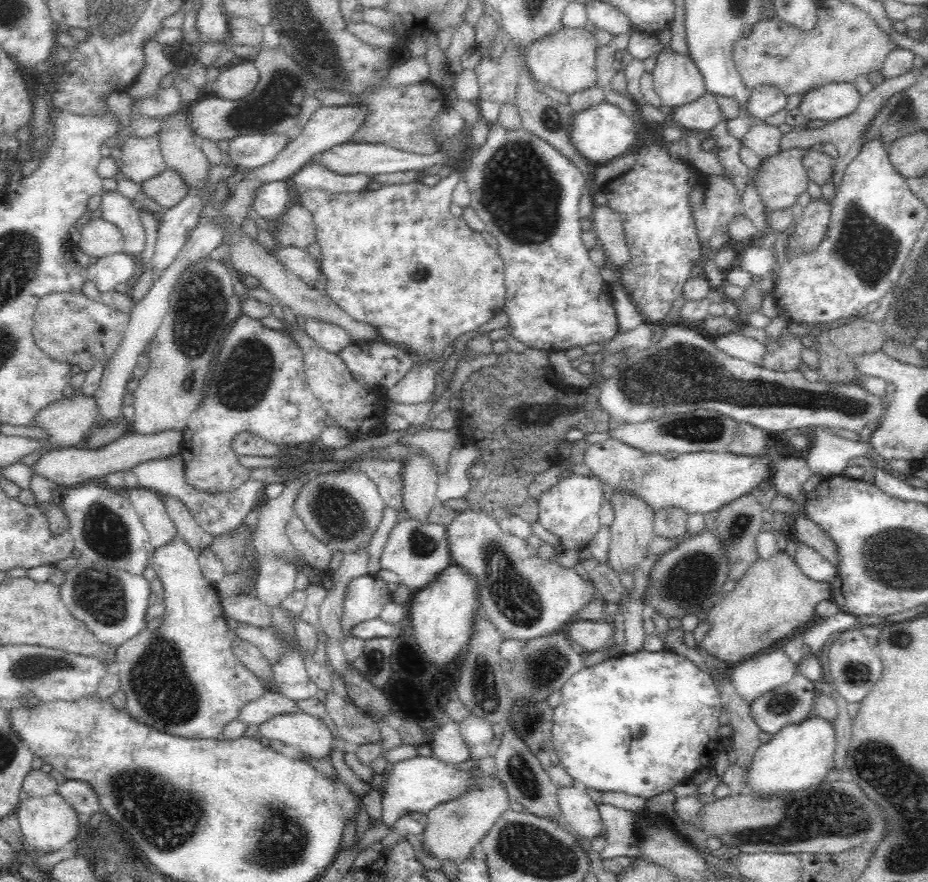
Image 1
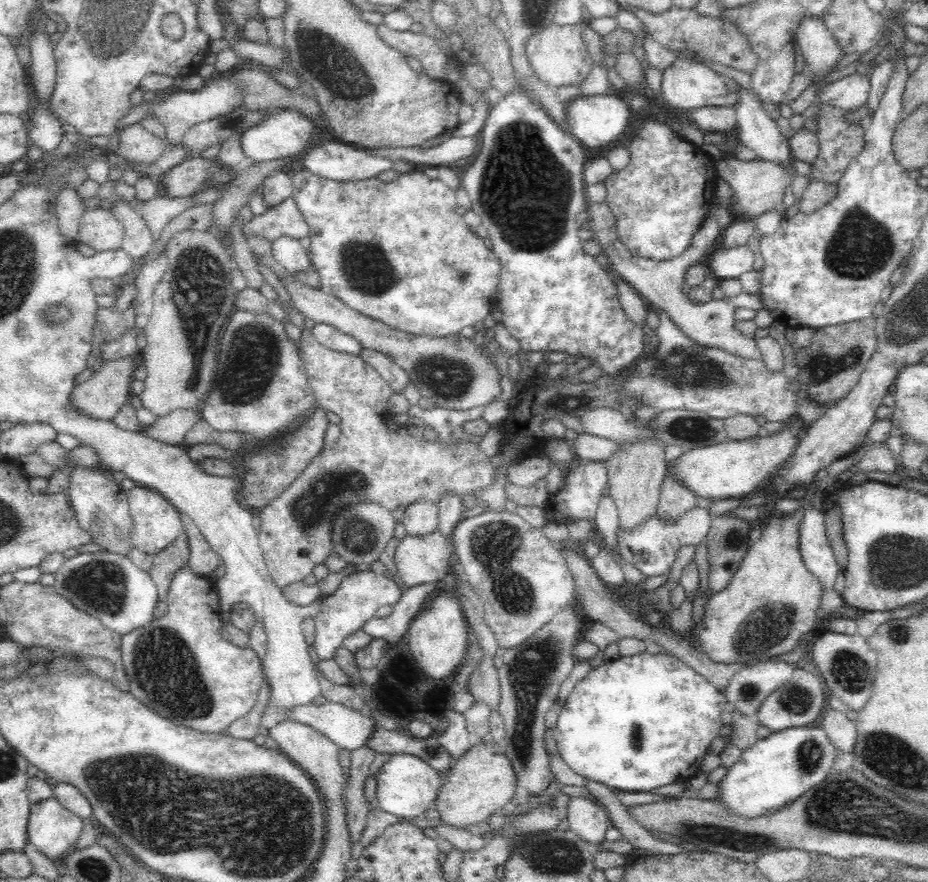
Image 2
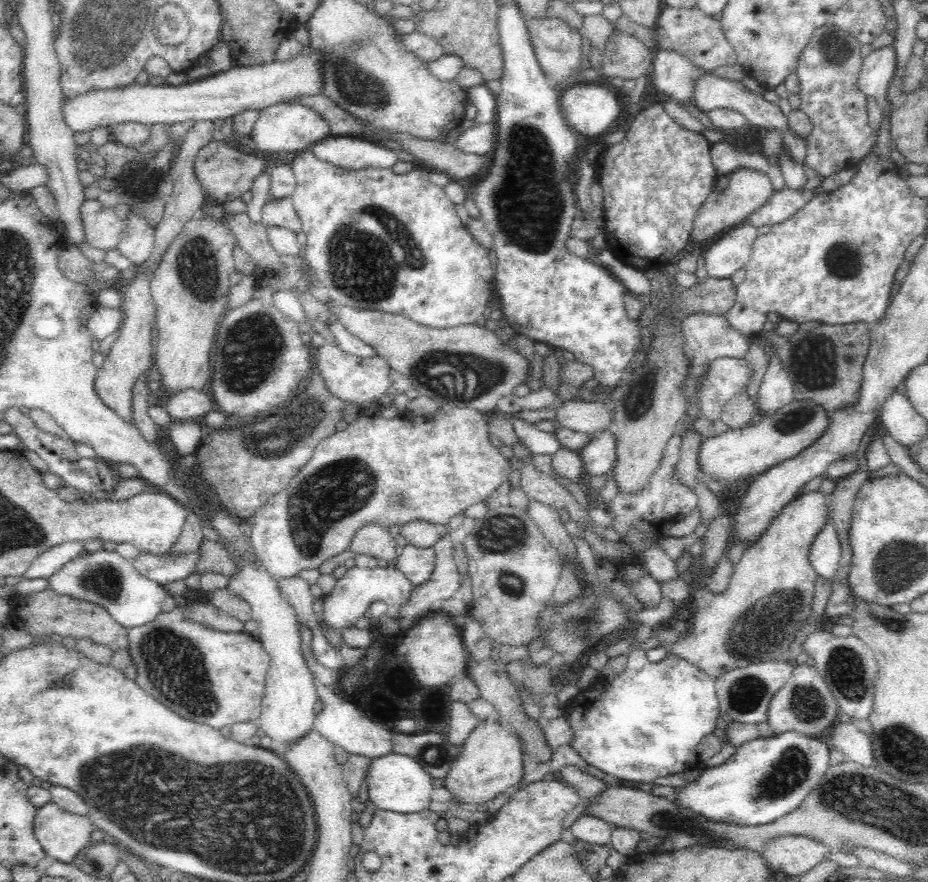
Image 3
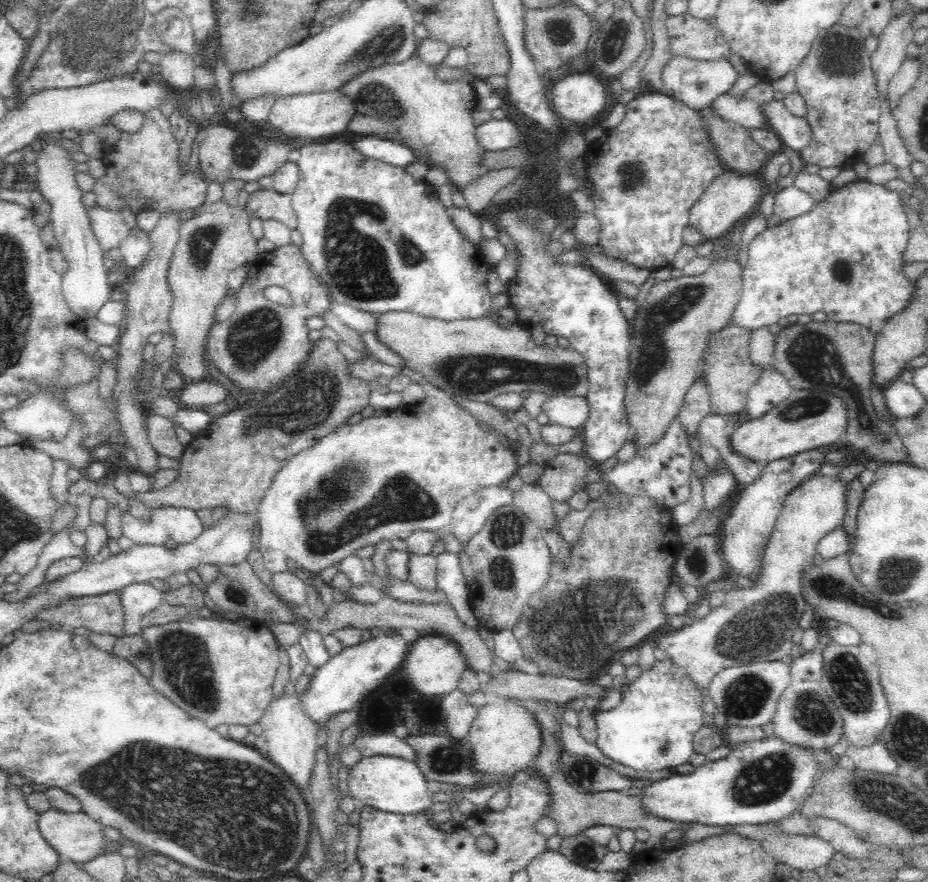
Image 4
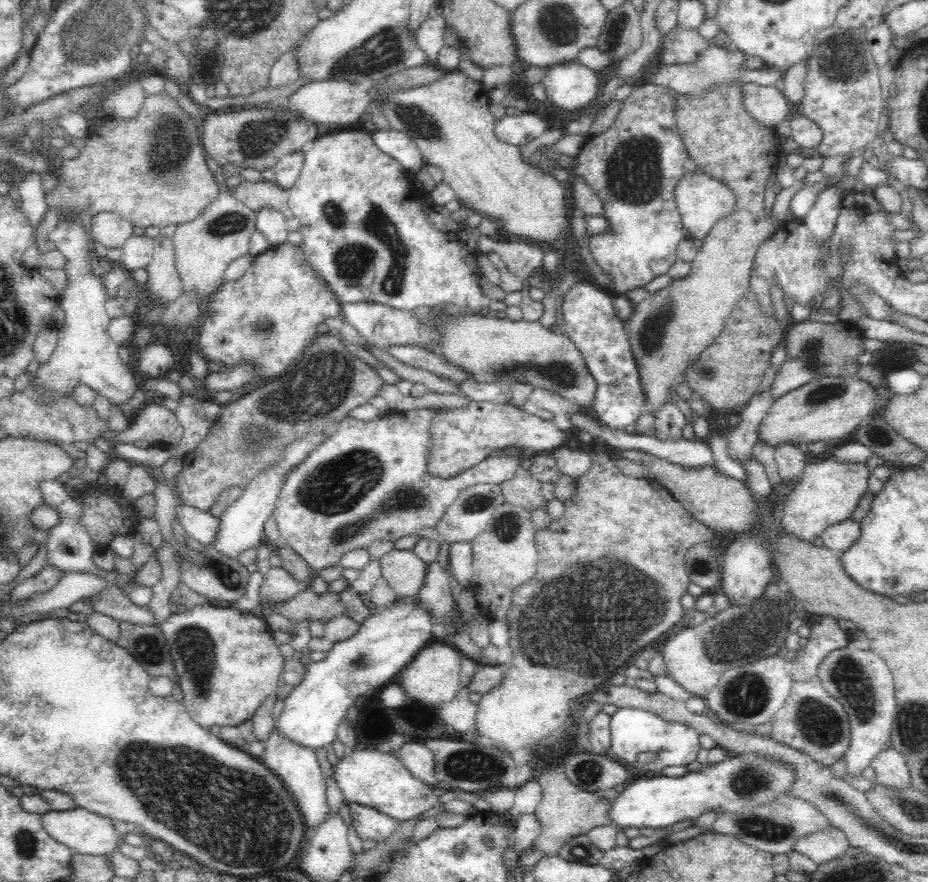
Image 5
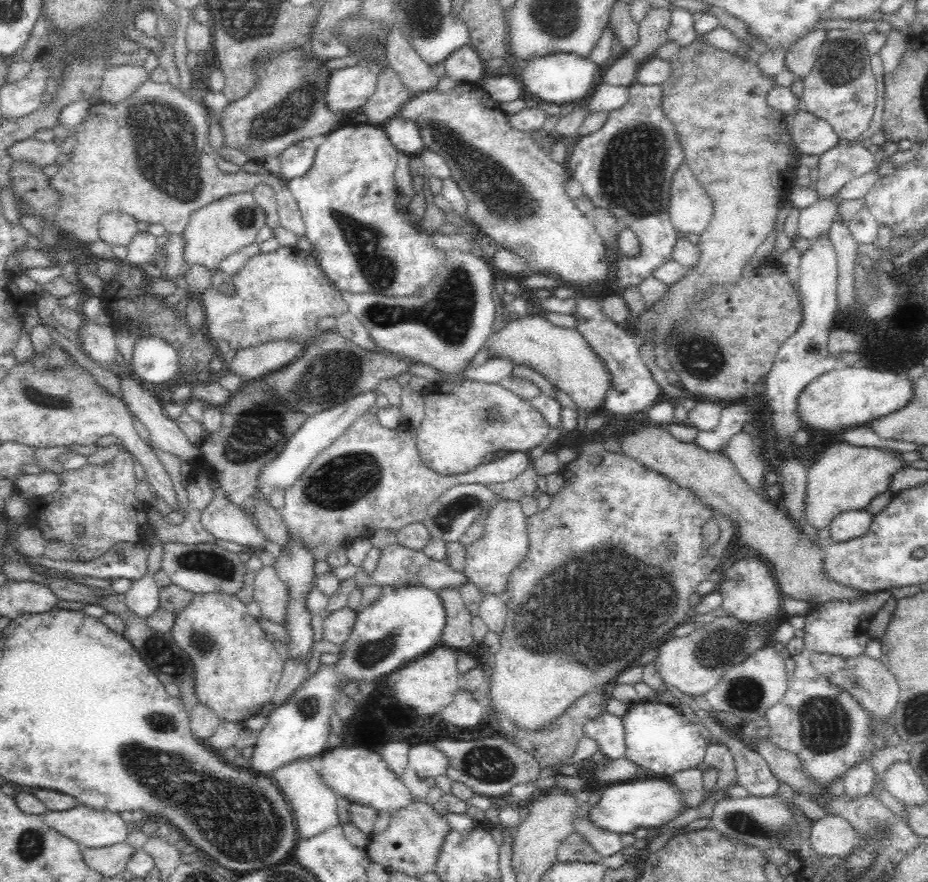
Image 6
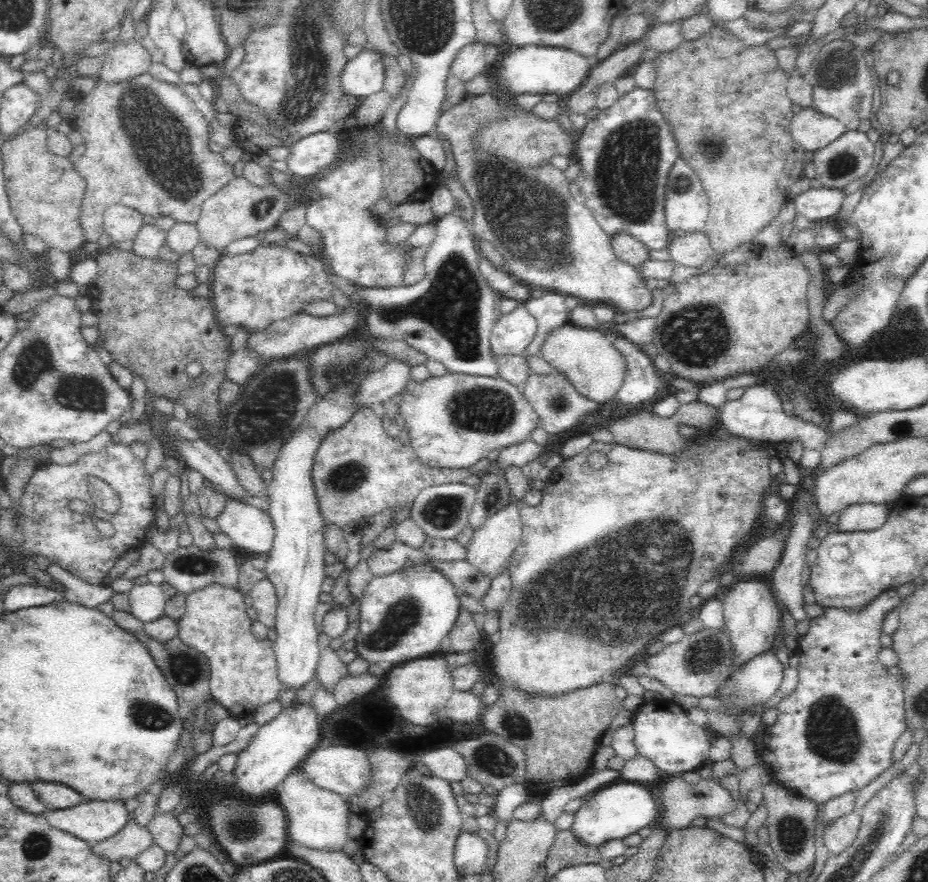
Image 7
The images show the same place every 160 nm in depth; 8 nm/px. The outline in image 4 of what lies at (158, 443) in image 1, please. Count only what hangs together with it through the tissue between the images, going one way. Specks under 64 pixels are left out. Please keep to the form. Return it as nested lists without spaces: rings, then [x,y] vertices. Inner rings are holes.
[[[208,378],[204,381],[186,382],[179,397],[180,407],[182,410],[202,410],[223,402],[226,394],[224,388]]]

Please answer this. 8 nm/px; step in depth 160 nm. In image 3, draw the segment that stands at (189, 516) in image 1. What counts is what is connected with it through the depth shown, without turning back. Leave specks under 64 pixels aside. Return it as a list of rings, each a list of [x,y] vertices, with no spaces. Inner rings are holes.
[[[202,538],[198,548],[196,568],[191,574],[201,575],[206,572],[220,573],[230,577],[236,572],[236,565],[220,542]]]

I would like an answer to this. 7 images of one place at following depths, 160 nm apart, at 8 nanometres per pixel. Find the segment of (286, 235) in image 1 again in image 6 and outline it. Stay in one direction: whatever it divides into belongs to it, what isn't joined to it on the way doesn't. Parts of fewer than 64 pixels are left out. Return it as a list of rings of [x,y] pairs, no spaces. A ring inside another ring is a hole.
[[[148,78],[126,100],[115,105],[102,101],[94,102],[88,109],[86,118],[77,126],[74,136],[77,144],[73,147],[67,162],[49,178],[48,183],[56,189],[58,202],[54,220],[60,230],[72,232],[78,240],[96,242],[98,220],[106,213],[120,211],[129,214],[136,222],[162,224],[166,234],[178,235],[190,215],[199,208],[228,196],[241,192],[253,192],[258,185],[272,187],[276,204],[280,209],[280,224],[298,237],[305,234],[305,226],[299,211],[298,202],[290,193],[286,181],[268,172],[246,173],[238,171],[224,173],[216,164],[213,156],[204,152],[208,140],[208,110],[203,101],[196,96],[182,95],[176,87],[168,83],[158,83]]]

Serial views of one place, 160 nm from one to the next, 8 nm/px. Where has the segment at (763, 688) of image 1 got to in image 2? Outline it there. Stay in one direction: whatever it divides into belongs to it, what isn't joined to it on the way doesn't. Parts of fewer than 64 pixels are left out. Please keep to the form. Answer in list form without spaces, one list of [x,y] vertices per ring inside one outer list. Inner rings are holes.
[[[779,658],[745,665],[725,688],[729,708],[740,710],[746,716],[756,714],[766,697],[792,676],[795,667],[795,664]]]

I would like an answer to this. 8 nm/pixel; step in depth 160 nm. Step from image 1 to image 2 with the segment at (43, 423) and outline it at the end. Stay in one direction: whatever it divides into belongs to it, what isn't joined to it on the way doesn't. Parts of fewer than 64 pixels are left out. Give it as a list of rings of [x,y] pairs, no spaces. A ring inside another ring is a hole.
[[[139,356],[124,358],[124,360],[106,361],[100,372],[92,375],[86,382],[75,386],[70,395],[71,410],[77,414],[83,414],[91,420],[111,420],[118,410],[122,409],[129,400],[131,393],[131,382],[134,380],[133,371],[136,369]]]

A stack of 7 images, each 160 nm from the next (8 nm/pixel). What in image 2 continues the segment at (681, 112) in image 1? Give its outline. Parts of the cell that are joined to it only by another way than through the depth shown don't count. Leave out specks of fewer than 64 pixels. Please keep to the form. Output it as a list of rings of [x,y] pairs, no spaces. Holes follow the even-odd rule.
[[[702,106],[690,109],[690,122],[702,132],[729,132],[736,125],[732,106]]]

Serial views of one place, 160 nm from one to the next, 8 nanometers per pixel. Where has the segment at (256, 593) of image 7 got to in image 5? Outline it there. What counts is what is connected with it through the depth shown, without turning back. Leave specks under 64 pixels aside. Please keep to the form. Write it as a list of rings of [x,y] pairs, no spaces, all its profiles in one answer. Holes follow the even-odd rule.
[[[272,567],[265,572],[259,588],[259,598],[271,604],[280,604],[294,598],[301,590],[298,581],[285,568]]]

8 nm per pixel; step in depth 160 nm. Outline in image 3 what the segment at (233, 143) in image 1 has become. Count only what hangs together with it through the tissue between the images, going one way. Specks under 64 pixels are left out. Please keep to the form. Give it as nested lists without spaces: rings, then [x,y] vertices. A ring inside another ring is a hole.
[[[278,103],[259,111],[258,118],[249,134],[262,153],[296,153],[310,148],[323,138],[330,137],[328,123],[314,109],[298,103]]]

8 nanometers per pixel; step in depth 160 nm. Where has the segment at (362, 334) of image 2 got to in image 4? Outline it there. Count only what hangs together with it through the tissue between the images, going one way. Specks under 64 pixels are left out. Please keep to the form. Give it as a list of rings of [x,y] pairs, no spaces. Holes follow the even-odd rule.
[[[388,311],[376,316],[376,328],[370,330],[377,340],[384,344],[392,353],[398,354],[405,364],[402,369],[414,371],[435,388],[444,390],[451,397],[460,396],[471,402],[490,404],[493,398],[508,392],[516,393],[546,393],[550,396],[584,396],[588,394],[590,380],[588,368],[583,357],[569,348],[548,348],[536,346],[530,340],[528,327],[514,324],[503,328],[492,321],[492,316],[475,319],[443,321],[438,318],[426,318],[416,313]]]

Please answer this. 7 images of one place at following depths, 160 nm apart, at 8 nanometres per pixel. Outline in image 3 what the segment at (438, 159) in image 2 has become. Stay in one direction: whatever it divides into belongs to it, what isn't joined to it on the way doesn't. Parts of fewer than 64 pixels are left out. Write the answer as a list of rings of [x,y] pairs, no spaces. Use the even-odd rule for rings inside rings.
[[[486,123],[474,125],[464,130],[455,141],[457,150],[468,154],[488,155],[495,148],[496,124]]]

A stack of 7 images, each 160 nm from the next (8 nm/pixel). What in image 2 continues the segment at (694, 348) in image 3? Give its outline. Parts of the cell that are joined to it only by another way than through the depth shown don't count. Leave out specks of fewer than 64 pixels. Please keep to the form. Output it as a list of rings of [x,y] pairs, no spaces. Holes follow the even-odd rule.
[[[604,201],[600,204],[588,204],[590,229],[593,232],[593,240],[601,246],[602,256],[606,256],[611,273],[622,277],[633,289],[636,289],[649,303],[650,307],[657,307],[668,313],[668,316],[679,326],[679,329],[690,337],[692,341],[706,347],[714,347],[726,350],[730,354],[741,358],[752,360],[762,359],[762,353],[757,348],[755,340],[750,335],[742,335],[734,328],[734,308],[758,309],[763,306],[761,293],[740,293],[730,297],[727,302],[723,299],[713,299],[704,304],[692,303],[682,291],[682,283],[689,266],[700,263],[706,256],[706,251],[714,247],[716,238],[720,236],[721,230],[715,219],[706,217],[702,226],[694,233],[690,246],[680,255],[665,261],[655,261],[641,257],[630,251],[619,238],[617,231],[617,217]]]

